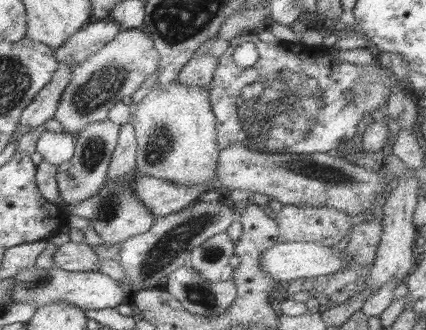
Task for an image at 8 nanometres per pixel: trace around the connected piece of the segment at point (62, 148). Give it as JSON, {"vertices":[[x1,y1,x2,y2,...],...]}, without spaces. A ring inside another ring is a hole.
{"vertices":[[46,130,37,140,36,151,45,161,53,165,61,165,69,161,75,153,76,140,73,133,50,132]]}

